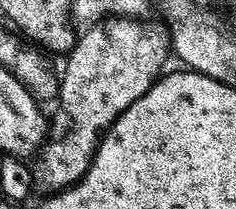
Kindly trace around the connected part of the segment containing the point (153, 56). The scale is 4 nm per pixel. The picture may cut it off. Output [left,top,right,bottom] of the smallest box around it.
[32,18,172,192]

